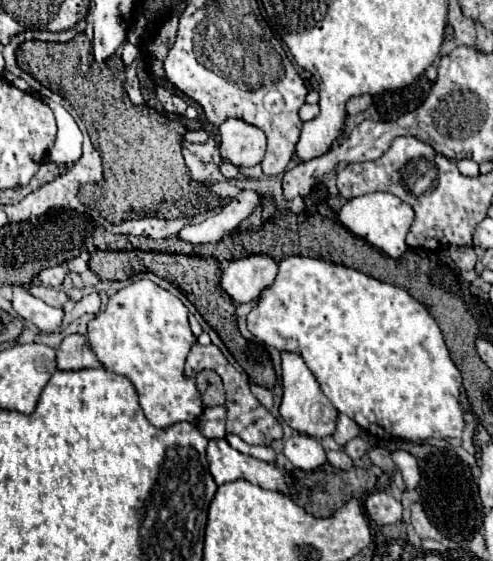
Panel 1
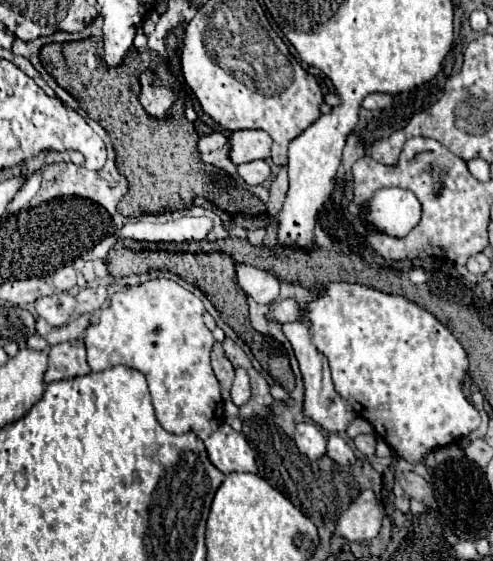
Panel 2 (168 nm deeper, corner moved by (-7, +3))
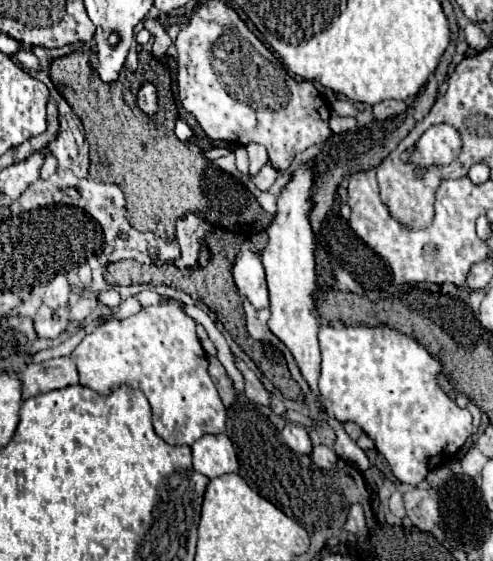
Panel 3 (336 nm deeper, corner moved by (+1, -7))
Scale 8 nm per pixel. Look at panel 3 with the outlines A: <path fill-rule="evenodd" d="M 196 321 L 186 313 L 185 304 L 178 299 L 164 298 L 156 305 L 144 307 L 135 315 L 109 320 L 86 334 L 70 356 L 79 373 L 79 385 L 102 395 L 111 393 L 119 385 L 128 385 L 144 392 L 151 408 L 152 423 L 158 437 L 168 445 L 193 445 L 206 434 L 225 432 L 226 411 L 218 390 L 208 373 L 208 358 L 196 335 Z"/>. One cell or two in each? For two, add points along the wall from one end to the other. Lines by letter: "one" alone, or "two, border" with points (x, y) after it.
A: one

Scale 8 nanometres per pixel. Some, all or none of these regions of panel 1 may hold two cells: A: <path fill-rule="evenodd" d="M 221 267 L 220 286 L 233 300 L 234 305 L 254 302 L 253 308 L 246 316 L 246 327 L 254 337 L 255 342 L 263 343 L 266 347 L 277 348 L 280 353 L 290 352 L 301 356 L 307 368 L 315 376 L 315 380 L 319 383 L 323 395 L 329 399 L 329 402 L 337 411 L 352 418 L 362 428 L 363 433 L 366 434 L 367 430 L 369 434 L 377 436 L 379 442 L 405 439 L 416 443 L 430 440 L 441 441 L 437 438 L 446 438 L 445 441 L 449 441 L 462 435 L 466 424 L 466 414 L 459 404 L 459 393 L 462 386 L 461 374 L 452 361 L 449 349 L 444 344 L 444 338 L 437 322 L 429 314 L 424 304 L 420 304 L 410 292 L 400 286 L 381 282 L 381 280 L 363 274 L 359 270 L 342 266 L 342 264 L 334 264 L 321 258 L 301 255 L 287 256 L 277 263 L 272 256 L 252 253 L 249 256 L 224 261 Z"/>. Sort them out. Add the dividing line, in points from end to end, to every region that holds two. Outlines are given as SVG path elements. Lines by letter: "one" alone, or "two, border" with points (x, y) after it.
A: two, border (278, 263), (273, 281), (258, 294), (254, 302)

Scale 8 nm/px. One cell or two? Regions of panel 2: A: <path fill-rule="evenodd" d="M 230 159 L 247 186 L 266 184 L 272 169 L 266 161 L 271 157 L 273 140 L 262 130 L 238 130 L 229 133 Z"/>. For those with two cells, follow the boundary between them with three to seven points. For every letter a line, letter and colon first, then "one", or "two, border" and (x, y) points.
A: two, border (265, 160), (250, 160), (248, 162), (241, 162), (237, 166)

